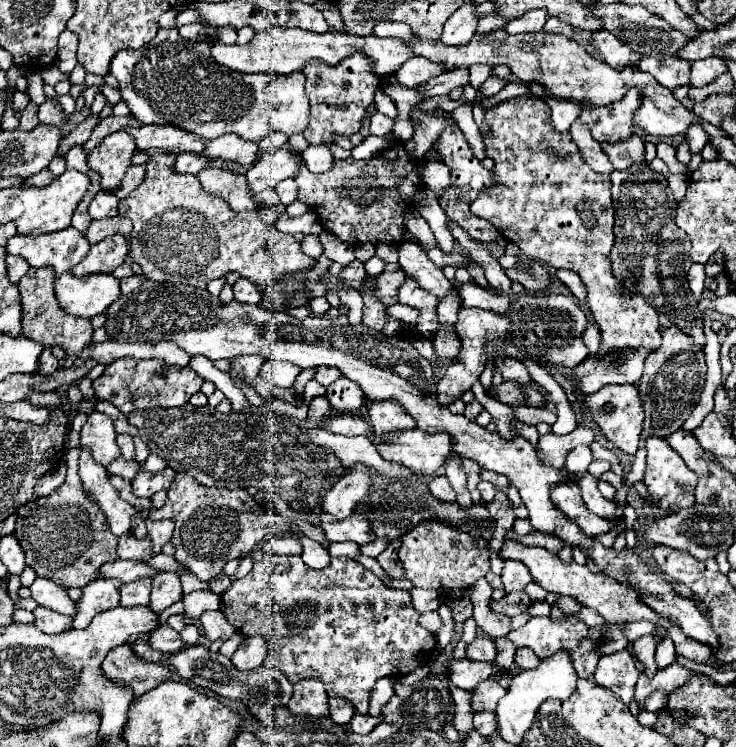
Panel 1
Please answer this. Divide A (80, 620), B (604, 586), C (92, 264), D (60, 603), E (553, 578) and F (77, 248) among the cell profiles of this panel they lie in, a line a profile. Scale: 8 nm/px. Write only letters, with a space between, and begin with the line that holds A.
A
B E
C
D
F

